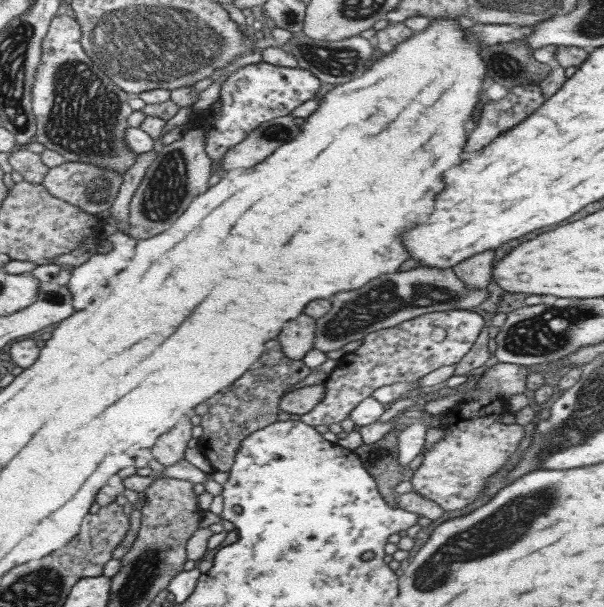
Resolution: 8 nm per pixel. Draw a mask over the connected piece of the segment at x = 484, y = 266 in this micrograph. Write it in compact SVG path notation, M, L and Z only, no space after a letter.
M495 249L483 251L471 259L460 261L452 270L461 281L465 282L468 290L485 289L492 280L491 261L493 257L495 257Z

